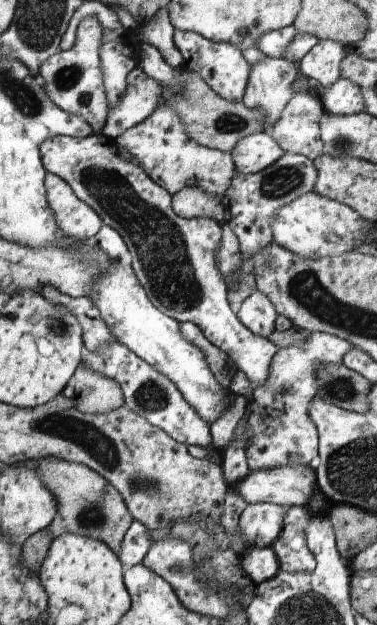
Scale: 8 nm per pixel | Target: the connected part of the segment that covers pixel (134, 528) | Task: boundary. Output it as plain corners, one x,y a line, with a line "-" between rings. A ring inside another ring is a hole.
134,520
134,523
130,525
130,529
122,541
122,548
118,553
118,557
122,560
122,565
125,568
142,563
145,554
154,542
150,531
147,526
137,520

